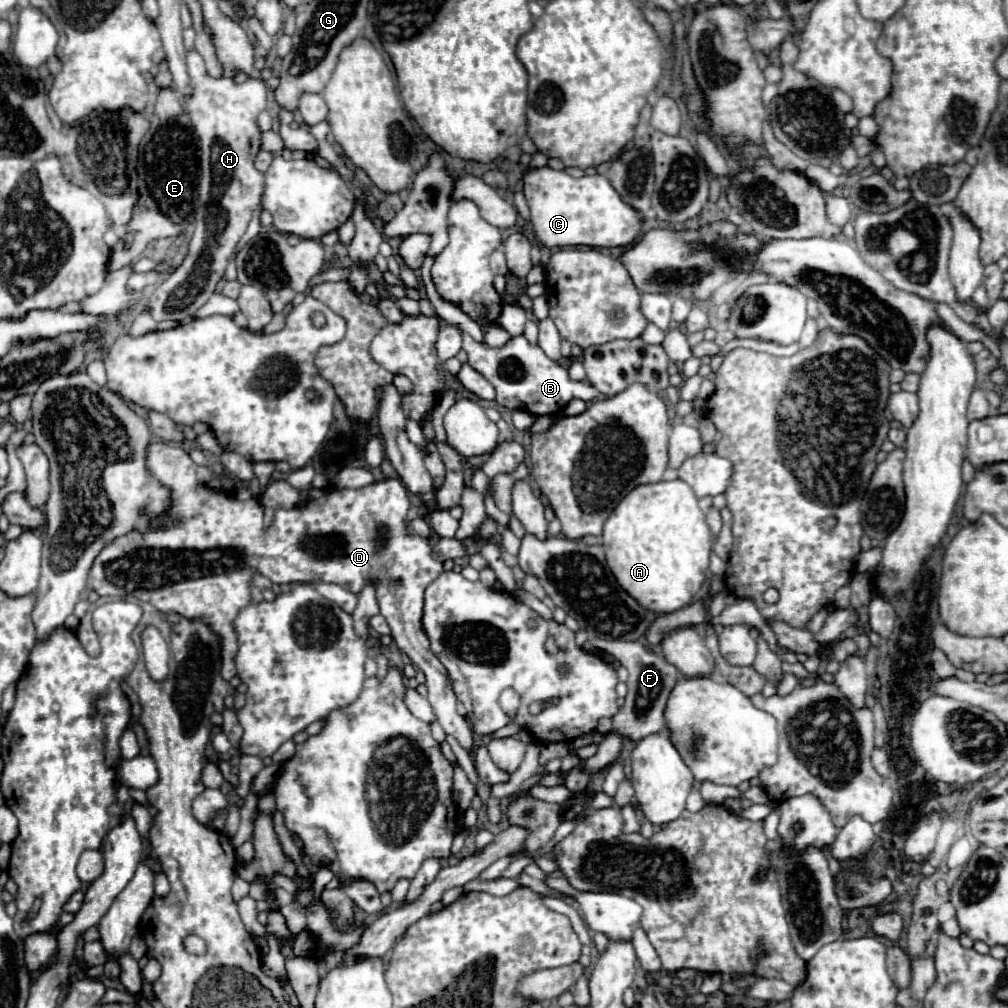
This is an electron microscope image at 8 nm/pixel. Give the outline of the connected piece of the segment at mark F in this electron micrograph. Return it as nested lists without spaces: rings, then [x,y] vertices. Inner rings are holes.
[[[595,640],[599,642],[599,648],[603,648],[605,652],[613,654],[621,666],[625,666],[629,670],[629,680],[627,680],[627,696],[625,696],[625,706],[623,710],[619,710],[613,716],[613,732],[617,734],[625,734],[625,738],[637,742],[657,730],[665,728],[665,706],[667,706],[667,698],[671,694],[671,690],[675,688],[675,684],[683,678],[683,674],[669,664],[661,654],[657,654],[649,644],[645,642],[603,642],[603,640]]]

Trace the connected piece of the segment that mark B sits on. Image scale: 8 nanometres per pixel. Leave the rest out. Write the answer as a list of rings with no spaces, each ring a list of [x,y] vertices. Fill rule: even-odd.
[[[463,332],[463,350],[469,354],[467,362],[493,384],[497,392],[497,404],[507,410],[525,410],[533,416],[553,416],[561,408],[565,408],[573,398],[579,398],[583,402],[599,398],[599,392],[593,384],[571,380],[569,368],[547,358],[539,346],[531,344],[525,338],[525,334],[513,336],[501,348],[491,348],[487,342],[477,342],[467,332]]]

